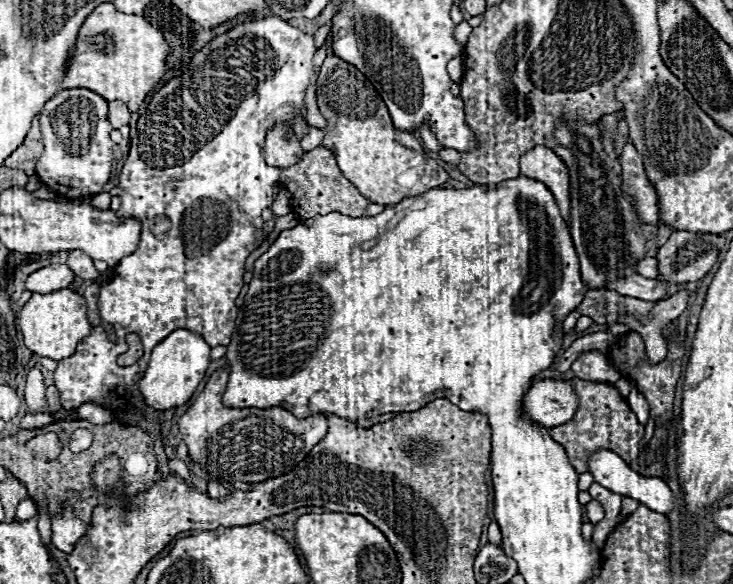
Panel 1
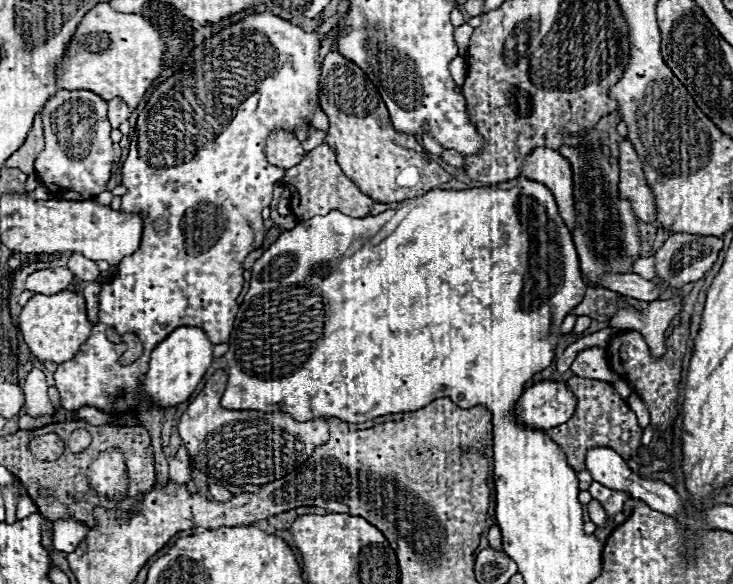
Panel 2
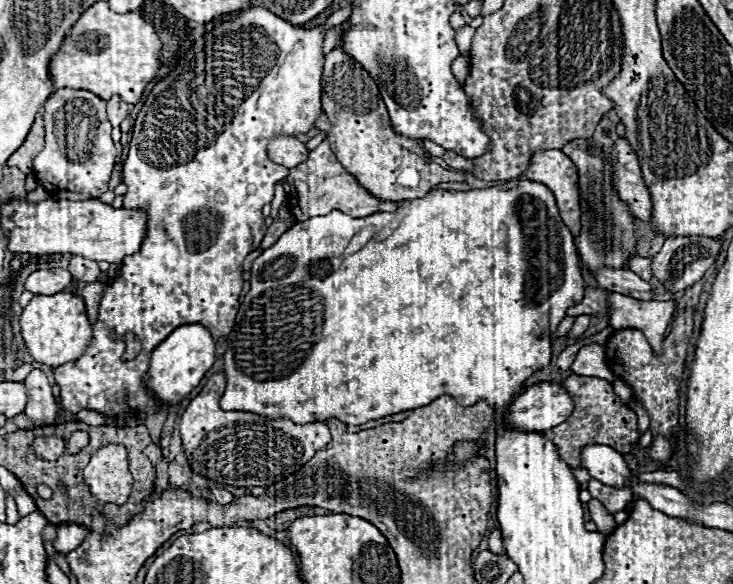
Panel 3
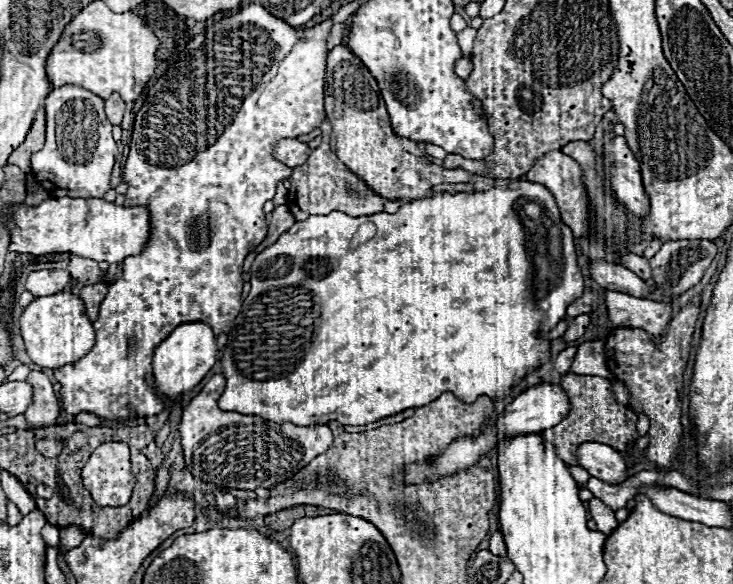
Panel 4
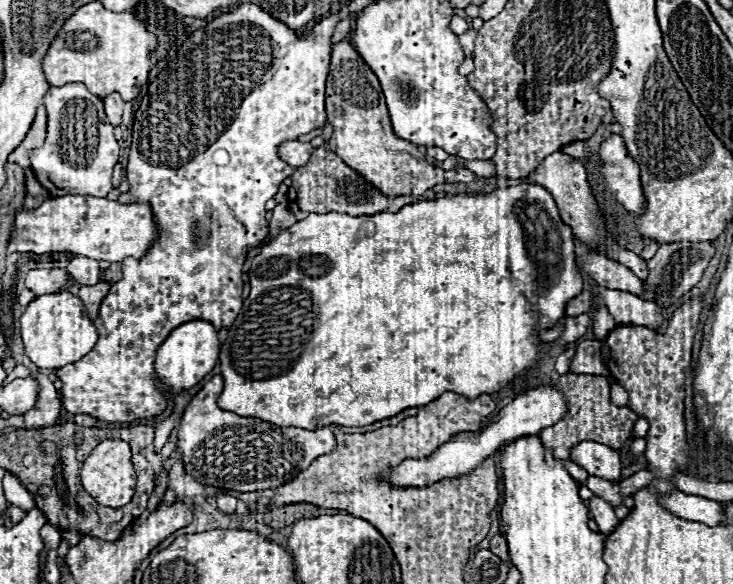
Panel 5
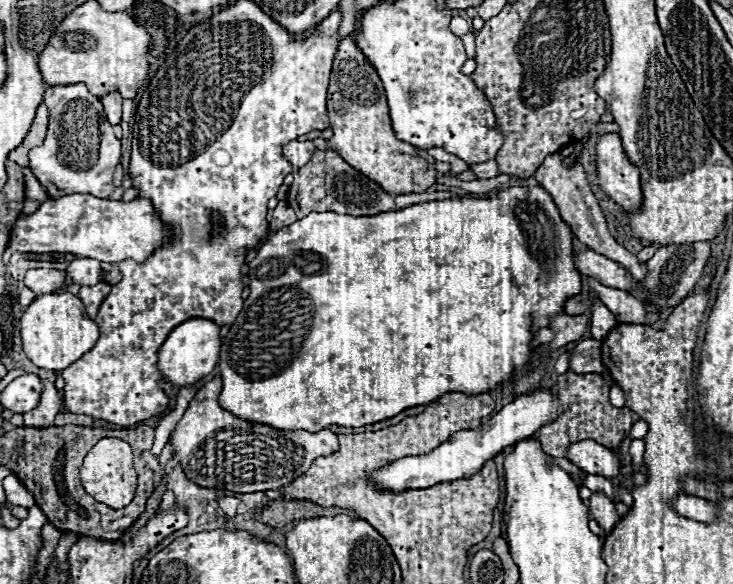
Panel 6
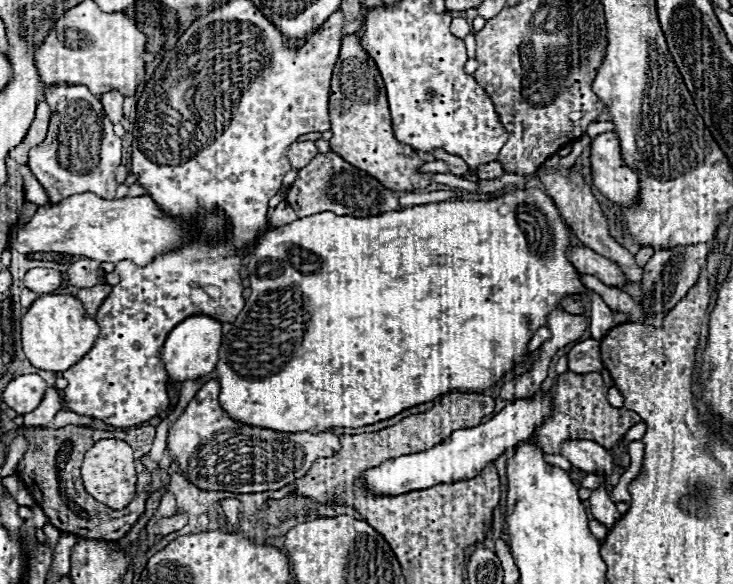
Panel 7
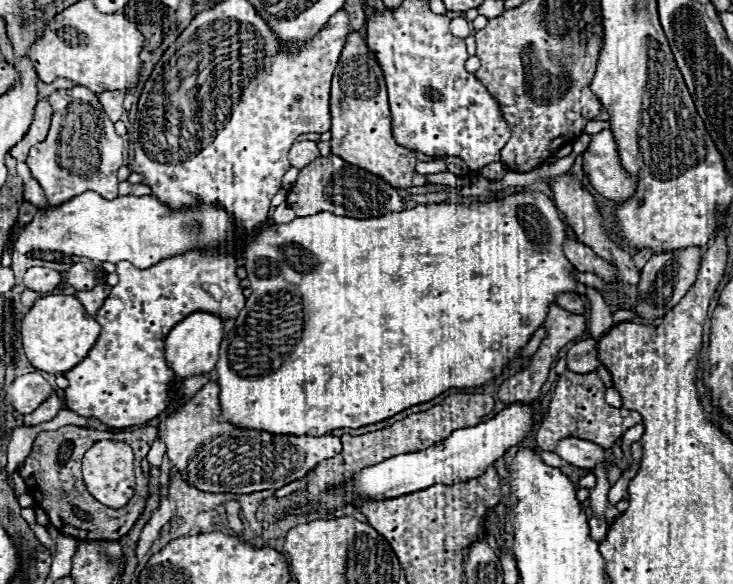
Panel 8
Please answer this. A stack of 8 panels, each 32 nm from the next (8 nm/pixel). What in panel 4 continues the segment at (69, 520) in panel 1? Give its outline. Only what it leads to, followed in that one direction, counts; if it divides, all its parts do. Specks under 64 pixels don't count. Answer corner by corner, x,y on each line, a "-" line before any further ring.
74,526
60,528
60,546
66,550
72,550
84,540
84,536
86,536
86,532
82,532
80,528
74,528

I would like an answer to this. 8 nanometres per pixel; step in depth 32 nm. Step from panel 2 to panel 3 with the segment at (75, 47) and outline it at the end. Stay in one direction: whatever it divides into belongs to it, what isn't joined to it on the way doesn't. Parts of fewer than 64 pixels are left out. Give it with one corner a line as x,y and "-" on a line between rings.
96,2
72,24
48,70
56,88
84,88
104,100
120,94
126,104
136,104
158,72
160,48
158,34
138,14
116,14
106,2

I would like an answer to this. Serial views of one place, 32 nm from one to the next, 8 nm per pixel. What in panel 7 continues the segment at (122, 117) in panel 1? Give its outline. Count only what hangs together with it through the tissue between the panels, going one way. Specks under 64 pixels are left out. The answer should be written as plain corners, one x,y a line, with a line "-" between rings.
106,92
104,96
100,96
100,102
104,104
104,112
110,118
110,122
120,122
122,120
124,96
120,92

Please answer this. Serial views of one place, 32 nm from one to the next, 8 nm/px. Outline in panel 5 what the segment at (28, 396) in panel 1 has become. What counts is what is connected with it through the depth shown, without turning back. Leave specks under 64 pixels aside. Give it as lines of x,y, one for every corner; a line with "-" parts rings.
32,374
32,376
38,380
40,390
38,390
36,406
24,414
24,422
28,428
52,426
62,410
62,402
58,398
54,384
44,374

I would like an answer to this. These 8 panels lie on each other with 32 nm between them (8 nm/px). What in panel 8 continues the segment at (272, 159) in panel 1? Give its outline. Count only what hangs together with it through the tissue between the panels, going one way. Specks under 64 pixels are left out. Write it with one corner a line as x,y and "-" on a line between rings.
294,142
290,148
290,164
296,168
304,168
308,166
312,160
316,160
320,156
320,150
316,146
316,142

